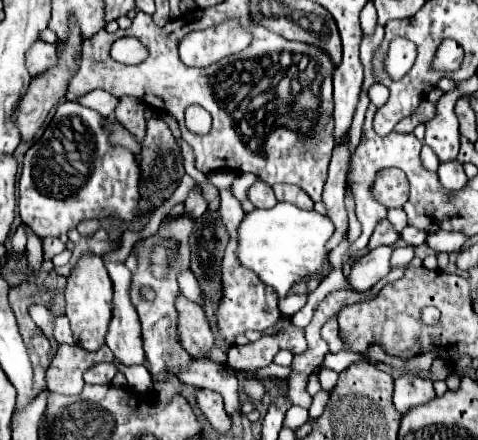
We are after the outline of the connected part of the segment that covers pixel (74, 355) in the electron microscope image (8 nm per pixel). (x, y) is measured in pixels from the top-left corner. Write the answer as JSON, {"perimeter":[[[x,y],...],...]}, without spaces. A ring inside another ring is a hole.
{"perimeter":[[[61,345],[47,369],[47,387],[53,393],[77,395],[83,389],[83,371],[111,359],[113,353],[107,345],[95,353],[87,353],[77,345]]]}

